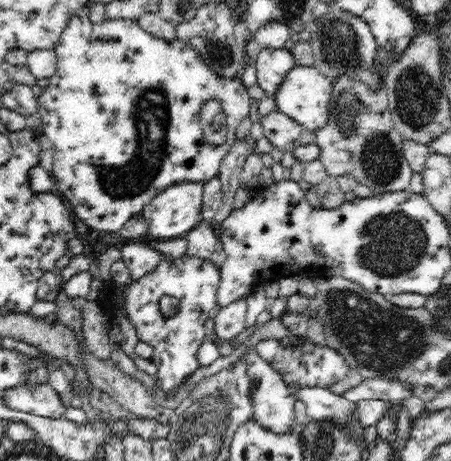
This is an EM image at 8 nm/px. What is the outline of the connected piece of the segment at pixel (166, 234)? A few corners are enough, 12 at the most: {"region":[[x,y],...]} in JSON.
{"region":[[203,184],[163,189],[141,212],[146,237],[183,238],[201,220]]}

